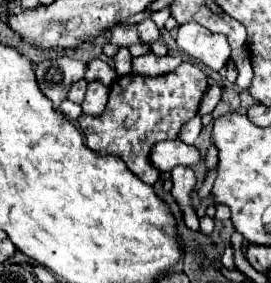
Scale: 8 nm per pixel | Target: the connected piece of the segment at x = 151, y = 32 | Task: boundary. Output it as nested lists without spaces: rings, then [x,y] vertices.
[[[144,20],[136,28],[138,28],[138,36],[140,36],[142,44],[154,44],[160,38],[160,30],[156,28],[156,24],[152,20]]]

